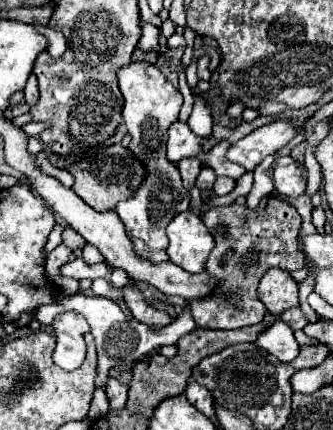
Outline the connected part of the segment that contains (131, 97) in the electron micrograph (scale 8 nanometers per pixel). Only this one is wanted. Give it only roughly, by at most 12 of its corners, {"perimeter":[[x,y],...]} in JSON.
{"perimeter":[[151,63],[117,73],[129,151],[147,167],[117,215],[135,251],[167,261],[189,209],[165,157],[183,97]]}

